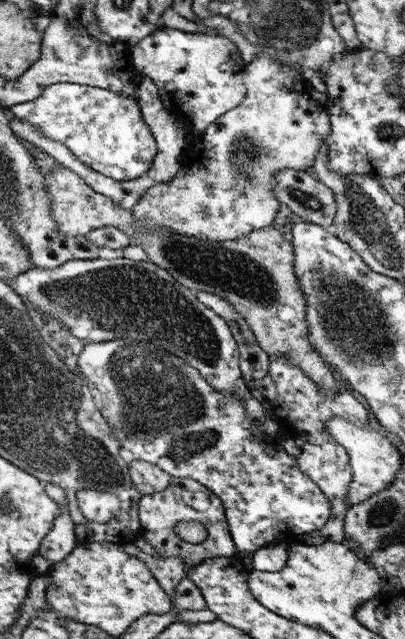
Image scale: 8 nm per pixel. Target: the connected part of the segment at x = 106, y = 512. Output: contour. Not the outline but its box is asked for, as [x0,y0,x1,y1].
[77,489,120,523]

